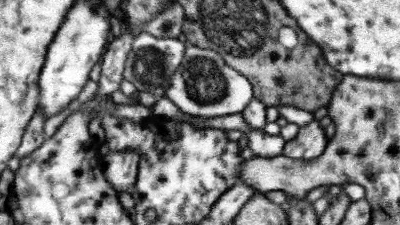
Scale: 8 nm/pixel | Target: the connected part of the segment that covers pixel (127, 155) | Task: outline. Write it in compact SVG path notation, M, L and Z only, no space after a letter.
M130 151L109 152L105 156L107 180L117 192L132 191L138 182L141 153Z

